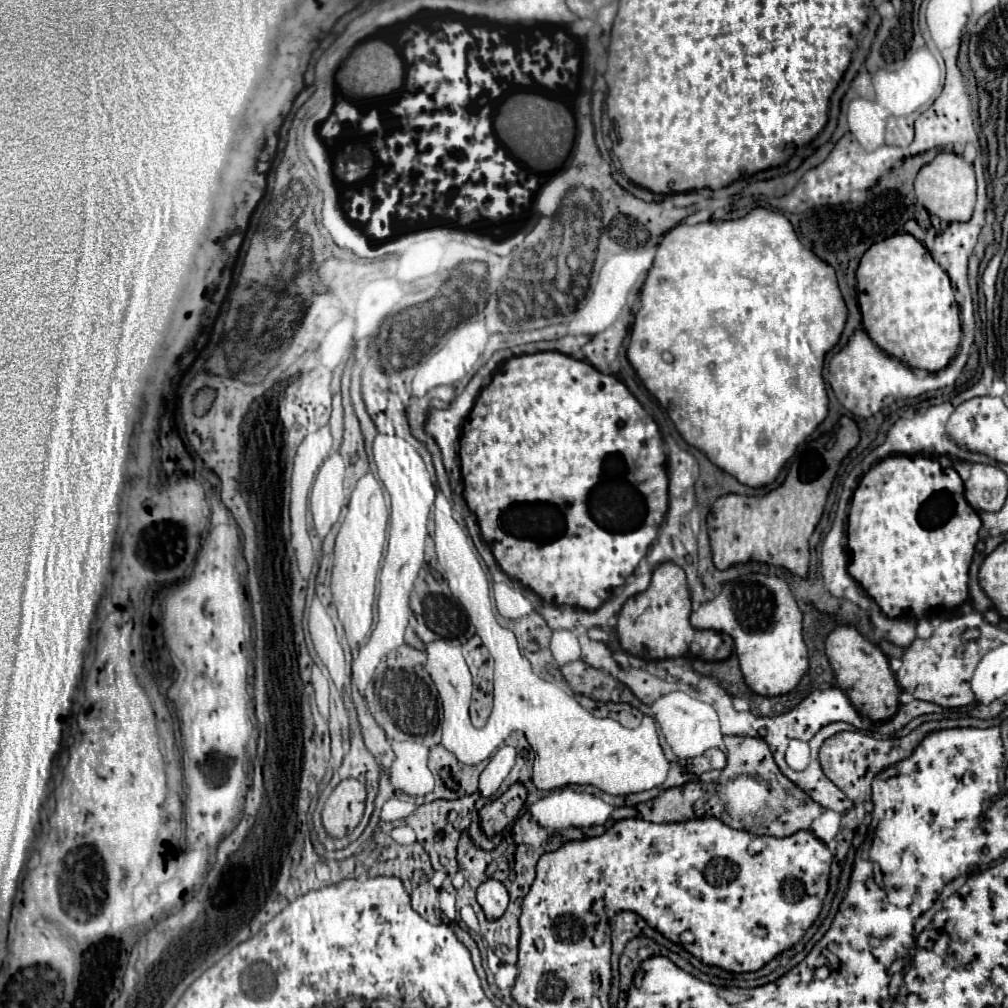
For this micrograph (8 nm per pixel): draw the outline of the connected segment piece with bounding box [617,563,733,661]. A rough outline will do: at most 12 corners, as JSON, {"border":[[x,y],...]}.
{"border":[[653,571],[617,619],[641,659],[723,661],[733,639],[689,623],[685,571]]}

